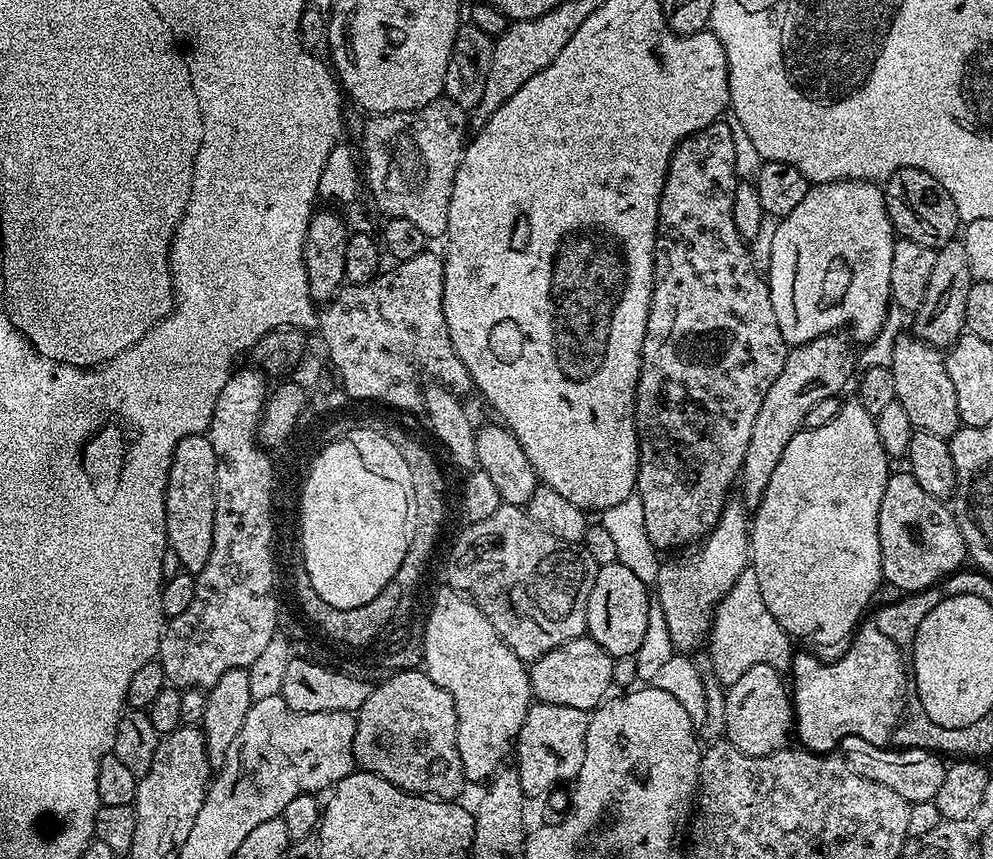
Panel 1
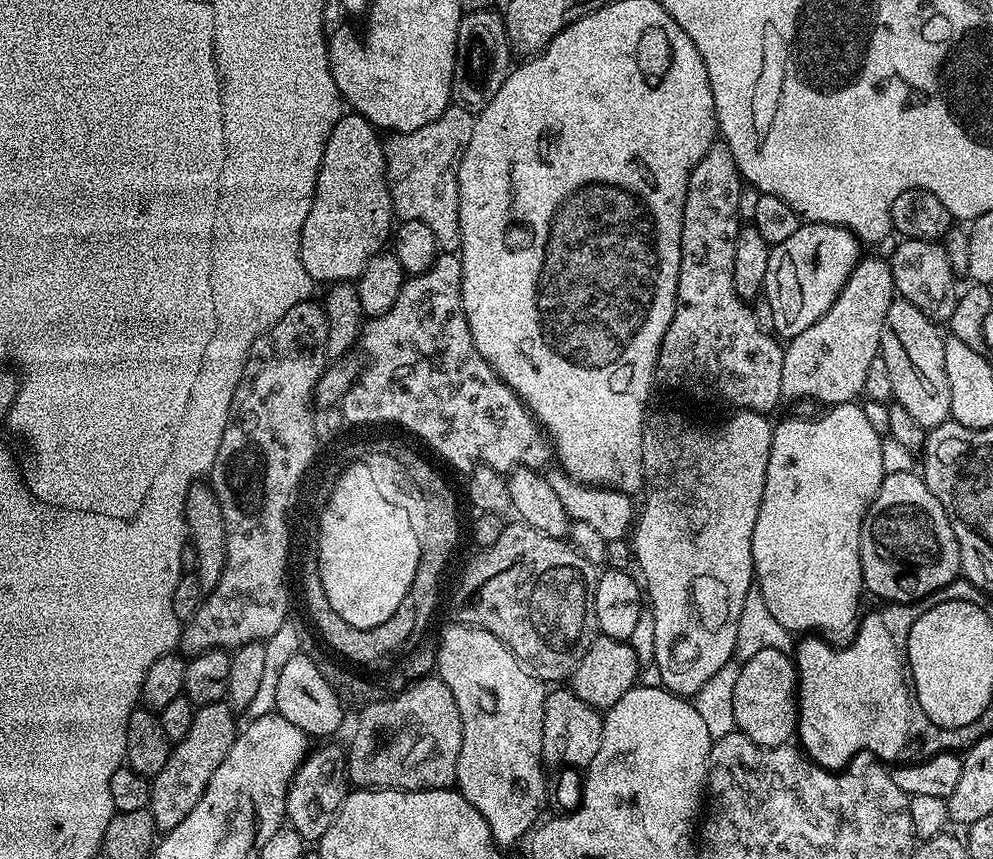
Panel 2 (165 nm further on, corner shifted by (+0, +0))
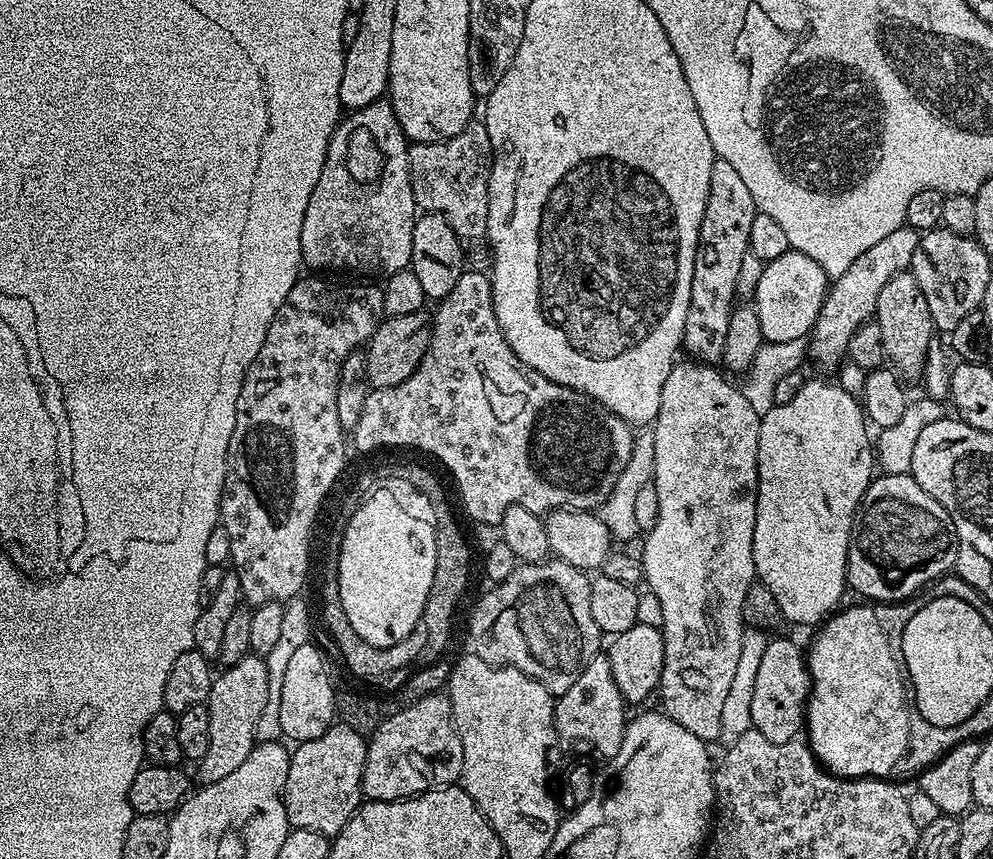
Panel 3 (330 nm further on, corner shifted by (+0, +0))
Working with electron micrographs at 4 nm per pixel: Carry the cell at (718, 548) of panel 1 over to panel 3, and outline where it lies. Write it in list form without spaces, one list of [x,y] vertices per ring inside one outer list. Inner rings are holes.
[[[688,362],[673,364],[670,374],[666,374],[666,386],[662,386],[662,402],[658,402],[658,414],[651,431],[654,434],[654,470],[651,484],[658,492],[658,512],[654,528],[644,536],[645,556],[642,563],[642,580],[652,591],[656,604],[660,607],[659,627],[664,634],[664,665],[660,679],[661,705],[665,716],[670,717],[678,726],[690,730],[699,740],[705,742],[719,741],[722,730],[722,705],[726,703],[726,694],[730,694],[730,685],[734,674],[738,674],[738,657],[742,654],[742,634],[746,627],[744,622],[744,603],[746,590],[756,580],[754,566],[754,522],[756,521],[756,487],[758,486],[758,434],[761,416],[746,402],[746,394],[727,380],[719,367],[708,362]]]

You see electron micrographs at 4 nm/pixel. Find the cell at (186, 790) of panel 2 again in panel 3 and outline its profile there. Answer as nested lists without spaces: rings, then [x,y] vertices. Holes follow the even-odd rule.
[[[247,654],[237,664],[225,667],[220,676],[212,681],[206,701],[210,714],[210,734],[206,754],[198,761],[201,785],[213,784],[226,774],[238,770],[242,762],[250,754],[250,750],[257,743],[256,723],[262,706],[266,704],[266,690],[269,689],[269,678],[266,674],[264,657]]]

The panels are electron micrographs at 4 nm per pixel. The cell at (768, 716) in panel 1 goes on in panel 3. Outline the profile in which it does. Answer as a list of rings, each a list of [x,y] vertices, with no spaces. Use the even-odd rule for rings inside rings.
[[[769,639],[758,675],[754,682],[754,695],[750,702],[752,727],[762,738],[785,744],[797,739],[806,724],[808,693],[812,691],[812,678],[808,675],[805,653],[792,640]]]

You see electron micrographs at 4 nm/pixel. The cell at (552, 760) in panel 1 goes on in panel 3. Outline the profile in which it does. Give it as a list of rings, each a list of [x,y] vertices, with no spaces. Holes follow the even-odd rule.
[[[598,654],[590,658],[586,670],[578,674],[578,682],[570,690],[559,693],[554,704],[556,714],[556,739],[572,752],[593,752],[606,762],[618,754],[624,737],[624,716],[626,702],[610,674],[610,662],[607,655]]]

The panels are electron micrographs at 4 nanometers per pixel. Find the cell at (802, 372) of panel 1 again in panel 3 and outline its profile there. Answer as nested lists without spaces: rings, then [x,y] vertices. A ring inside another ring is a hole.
[[[905,226],[894,230],[892,233],[886,234],[886,238],[882,238],[882,242],[878,242],[875,246],[870,246],[870,250],[866,250],[866,254],[861,254],[859,258],[854,258],[854,262],[850,262],[846,274],[837,276],[831,281],[828,294],[824,297],[824,305],[816,319],[816,325],[813,326],[810,333],[810,360],[813,360],[824,371],[821,373],[835,373],[840,365],[844,363],[848,355],[850,338],[854,338],[854,334],[859,330],[861,324],[867,324],[875,317],[878,294],[881,293],[882,286],[885,286],[886,282],[900,272],[905,271],[911,265],[914,258],[914,250],[918,250],[920,238],[921,233],[914,228]]]

